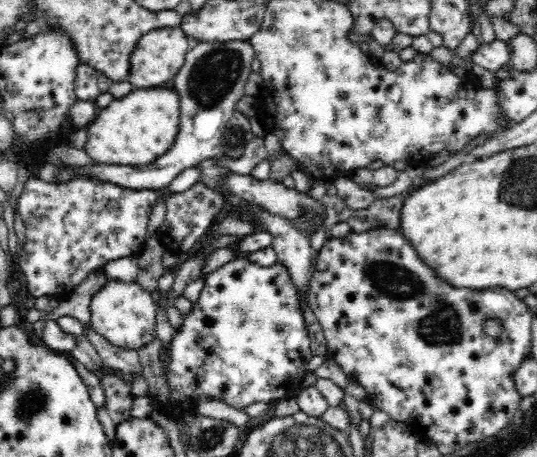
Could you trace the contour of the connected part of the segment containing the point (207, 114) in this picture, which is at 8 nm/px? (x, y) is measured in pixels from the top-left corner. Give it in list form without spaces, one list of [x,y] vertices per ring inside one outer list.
[[[232,40],[222,43],[200,43],[190,45],[186,52],[184,63],[178,70],[173,87],[180,94],[180,127],[178,137],[170,149],[148,165],[106,165],[98,164],[92,167],[62,166],[60,180],[56,183],[66,183],[72,176],[90,174],[101,181],[110,181],[128,189],[157,190],[169,187],[170,183],[189,167],[197,167],[214,156],[222,154],[221,137],[227,121],[236,113],[238,101],[244,97],[244,89],[250,73],[255,51],[249,40]]]

